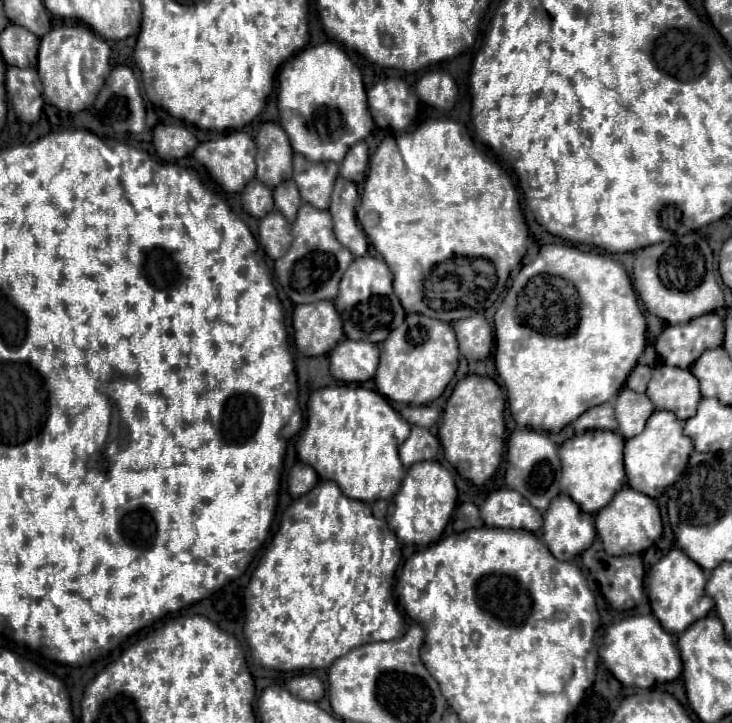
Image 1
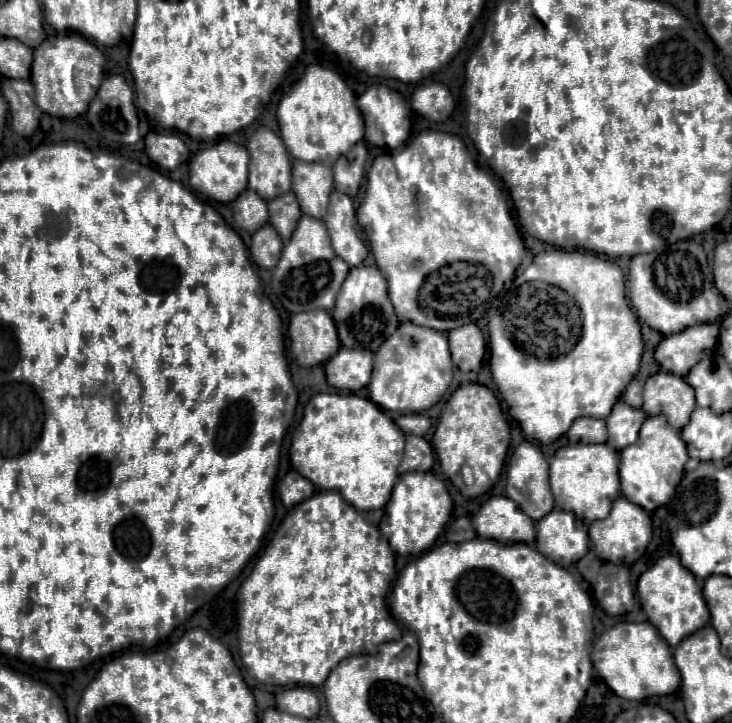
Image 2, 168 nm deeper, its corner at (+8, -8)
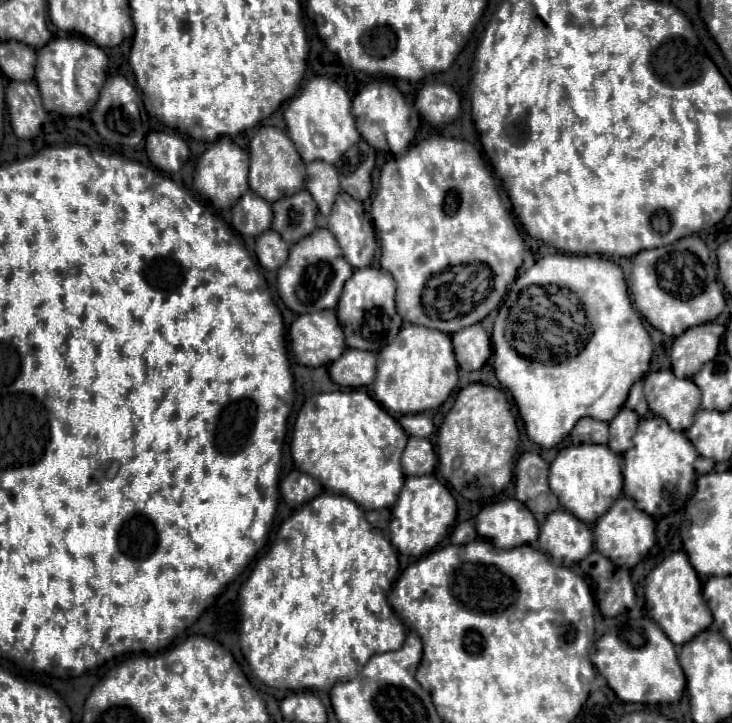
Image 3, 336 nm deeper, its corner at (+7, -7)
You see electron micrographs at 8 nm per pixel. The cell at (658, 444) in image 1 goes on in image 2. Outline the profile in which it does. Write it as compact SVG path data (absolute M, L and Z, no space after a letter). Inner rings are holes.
M663 414L647 418L647 422L643 422L641 426L639 442L635 446L627 446L621 450L619 476L623 496L649 512L667 504L683 476L683 466L687 460L687 446L681 440L679 432L669 426L667 418Z

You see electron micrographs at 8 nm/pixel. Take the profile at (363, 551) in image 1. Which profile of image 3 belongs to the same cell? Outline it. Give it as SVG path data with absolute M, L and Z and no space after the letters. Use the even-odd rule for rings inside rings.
M322 493L302 513L278 529L272 549L256 563L239 593L242 611L242 670L251 683L259 681L276 689L330 691L334 683L360 673L376 653L400 649L406 631L392 611L386 595L398 577L398 551L388 537L366 521L364 511L348 497Z

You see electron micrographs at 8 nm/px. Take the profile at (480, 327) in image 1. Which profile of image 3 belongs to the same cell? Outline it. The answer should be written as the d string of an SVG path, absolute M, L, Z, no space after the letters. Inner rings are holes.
M480 323L452 335L456 361L462 371L478 371L490 357L490 337Z

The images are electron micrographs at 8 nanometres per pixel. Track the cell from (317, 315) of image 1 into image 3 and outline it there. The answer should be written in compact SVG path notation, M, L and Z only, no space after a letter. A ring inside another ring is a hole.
M334 309L304 313L290 325L290 349L298 363L320 367L336 361L344 349L344 331Z

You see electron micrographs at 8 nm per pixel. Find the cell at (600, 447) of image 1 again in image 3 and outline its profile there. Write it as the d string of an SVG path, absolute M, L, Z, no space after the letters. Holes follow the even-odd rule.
M574 445L564 447L558 457L550 465L550 489L560 499L560 505L570 511L574 517L578 517L584 523L594 523L598 517L602 517L610 505L622 495L622 457L612 453L608 445Z

